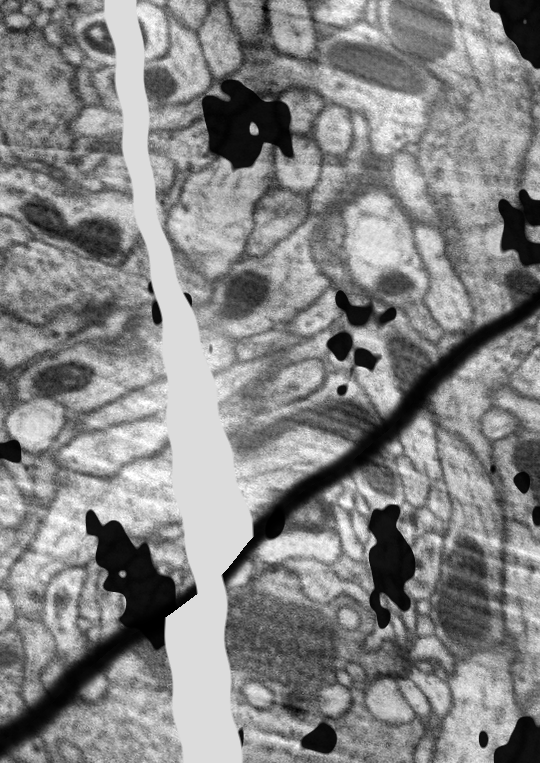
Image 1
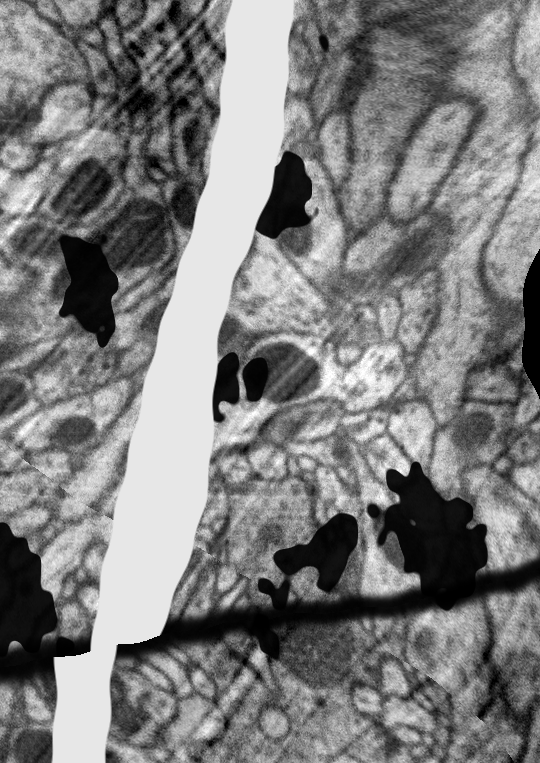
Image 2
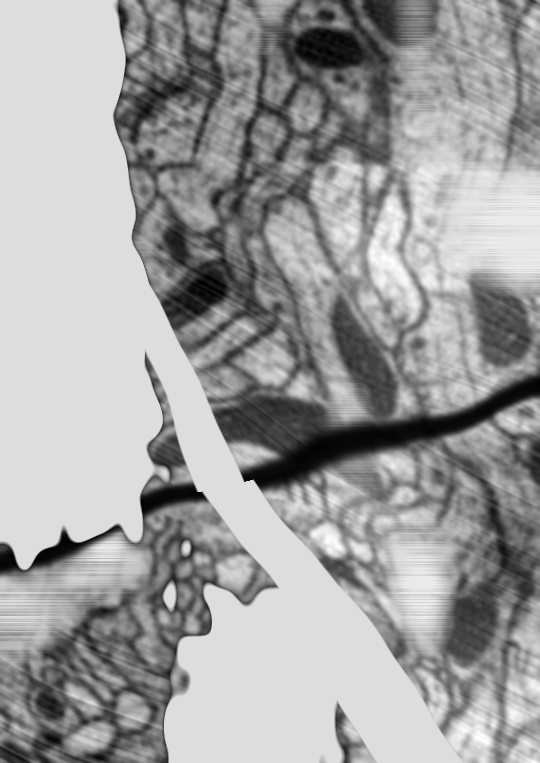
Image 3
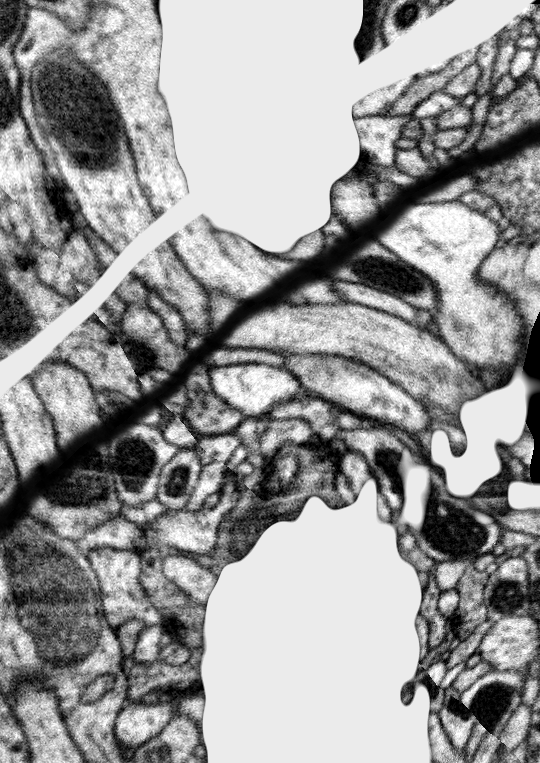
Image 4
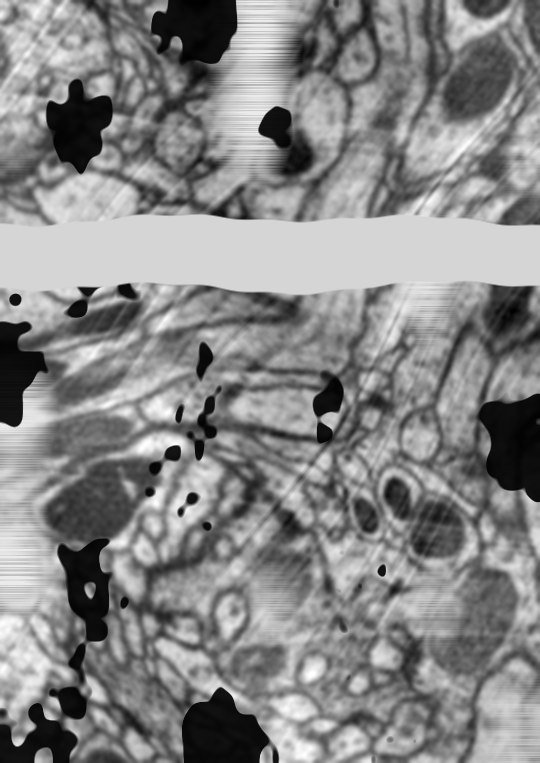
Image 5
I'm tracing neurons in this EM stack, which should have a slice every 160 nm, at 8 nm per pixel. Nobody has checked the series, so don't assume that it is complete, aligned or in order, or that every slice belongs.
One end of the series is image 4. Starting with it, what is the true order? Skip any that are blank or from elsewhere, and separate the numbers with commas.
4, 5, 2, 3, 1

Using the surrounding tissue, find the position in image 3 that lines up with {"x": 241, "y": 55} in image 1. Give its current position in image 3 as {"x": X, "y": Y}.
{"x": 226, "y": 46}

